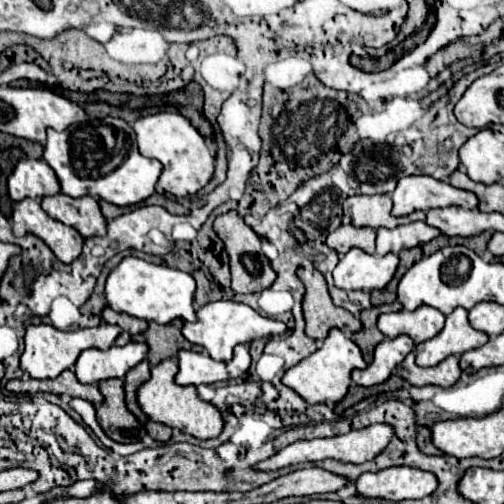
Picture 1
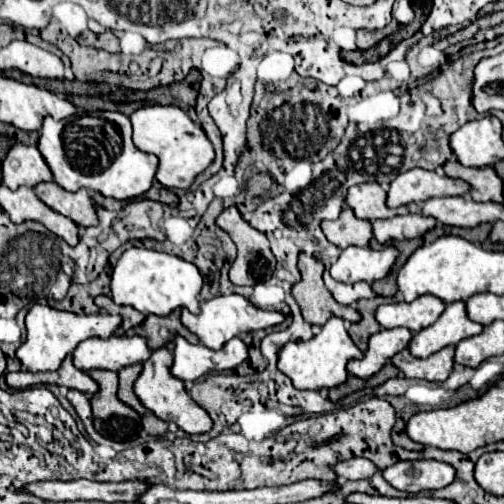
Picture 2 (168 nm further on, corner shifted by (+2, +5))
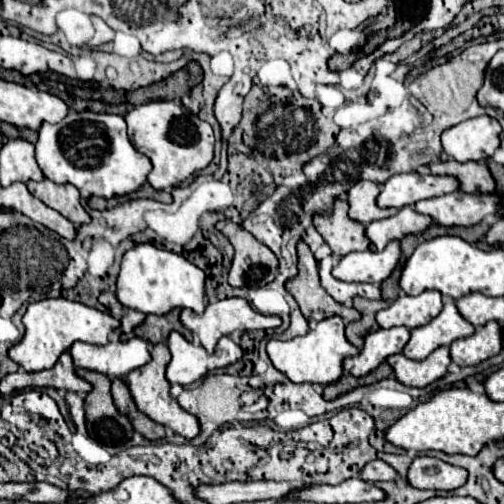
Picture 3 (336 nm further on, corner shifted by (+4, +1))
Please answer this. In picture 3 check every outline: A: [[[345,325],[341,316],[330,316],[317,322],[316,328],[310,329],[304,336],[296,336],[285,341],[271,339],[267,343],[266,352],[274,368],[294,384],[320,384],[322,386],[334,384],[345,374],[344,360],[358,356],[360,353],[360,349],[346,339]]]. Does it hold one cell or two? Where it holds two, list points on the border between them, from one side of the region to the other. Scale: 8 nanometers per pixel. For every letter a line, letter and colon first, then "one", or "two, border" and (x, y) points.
A: one

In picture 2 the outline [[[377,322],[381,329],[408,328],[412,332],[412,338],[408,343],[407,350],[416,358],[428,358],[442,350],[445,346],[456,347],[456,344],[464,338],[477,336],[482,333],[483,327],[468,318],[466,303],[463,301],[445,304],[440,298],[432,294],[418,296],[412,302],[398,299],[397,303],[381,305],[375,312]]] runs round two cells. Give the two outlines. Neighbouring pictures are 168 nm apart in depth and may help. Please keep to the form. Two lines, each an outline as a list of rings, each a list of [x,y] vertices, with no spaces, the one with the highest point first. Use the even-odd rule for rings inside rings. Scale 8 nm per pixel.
[[[432,294],[418,296],[412,302],[398,299],[397,303],[381,305],[375,312],[381,329],[408,328],[412,334],[432,325],[442,312],[446,304]]]
[[[450,302],[436,322],[412,335],[407,350],[416,358],[428,358],[445,346],[456,347],[460,340],[477,336],[482,330],[482,325],[468,318],[466,303]]]

